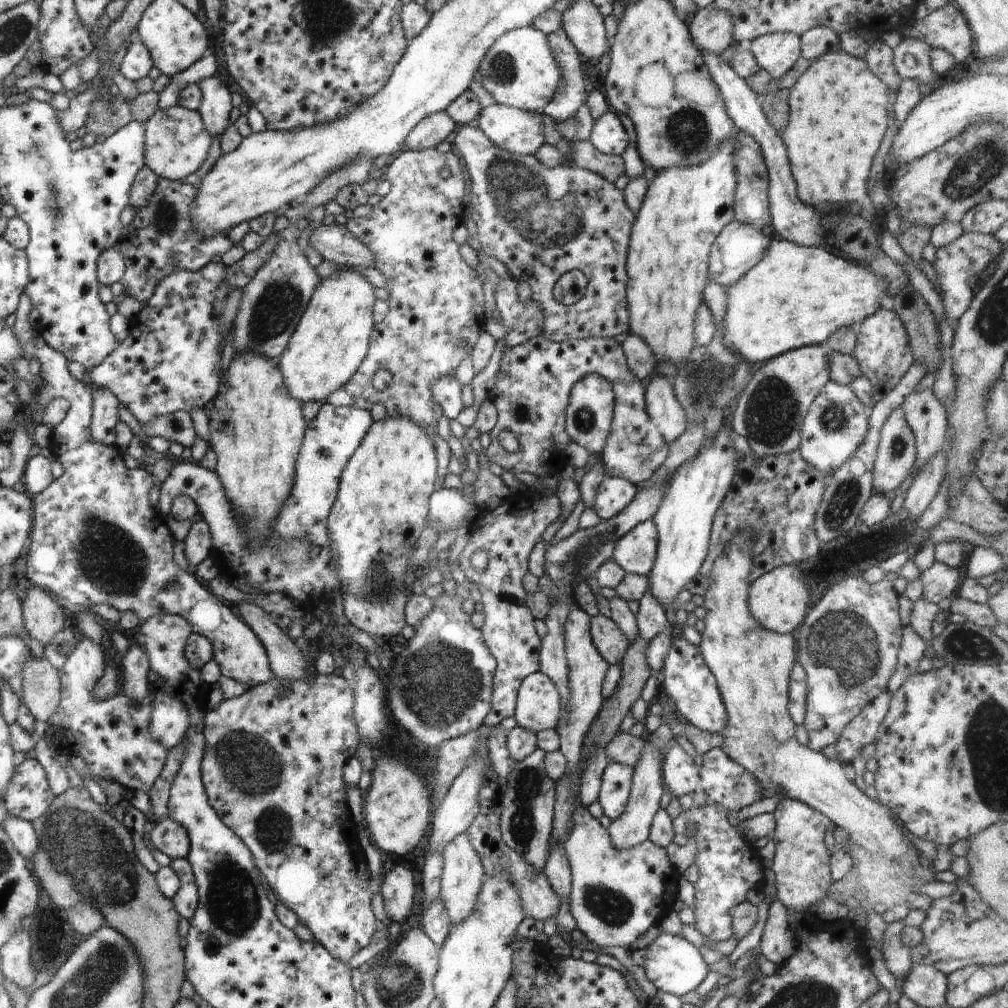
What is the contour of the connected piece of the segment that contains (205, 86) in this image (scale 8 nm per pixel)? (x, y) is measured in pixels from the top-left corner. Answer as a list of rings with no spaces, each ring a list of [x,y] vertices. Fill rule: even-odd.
[[[216,76],[203,79],[197,86],[203,95],[197,112],[202,116],[205,128],[213,138],[216,134],[222,135],[229,128],[233,109],[230,90]]]

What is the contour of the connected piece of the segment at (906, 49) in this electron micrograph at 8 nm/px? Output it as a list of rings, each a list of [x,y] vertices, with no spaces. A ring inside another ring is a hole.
[[[904,38],[896,48],[893,49],[893,64],[898,75],[902,79],[911,79],[920,84],[924,90],[934,82],[937,75],[932,71],[929,56],[932,48],[914,39]]]

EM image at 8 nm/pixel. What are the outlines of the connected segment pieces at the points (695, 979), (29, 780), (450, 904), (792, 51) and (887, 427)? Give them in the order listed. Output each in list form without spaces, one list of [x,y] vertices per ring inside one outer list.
[[[662,932],[646,949],[648,951],[642,967],[646,970],[648,980],[658,991],[681,997],[695,991],[711,972],[696,946],[687,942],[680,935],[672,936]]]
[[[28,758],[17,767],[3,799],[8,814],[30,823],[49,812],[54,800],[44,767]]]
[[[467,832],[454,838],[442,854],[444,861],[439,898],[445,904],[445,910],[453,928],[456,928],[456,926],[463,924],[468,916],[472,915],[478,901],[478,894],[485,882],[485,873],[479,855],[471,846]]]
[[[774,32],[761,35],[750,44],[749,52],[771,78],[784,77],[801,57],[801,41],[796,34]]]
[[[898,406],[884,422],[879,433],[879,444],[873,467],[873,490],[874,492],[892,496],[900,485],[912,473],[915,466],[915,437],[908,425],[903,407]]]

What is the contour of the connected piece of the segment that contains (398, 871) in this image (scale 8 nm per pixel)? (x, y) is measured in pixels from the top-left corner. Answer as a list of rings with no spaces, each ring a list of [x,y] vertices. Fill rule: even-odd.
[[[397,865],[383,873],[382,879],[380,890],[388,918],[402,925],[414,904],[417,884],[414,882],[413,872],[402,865]]]

